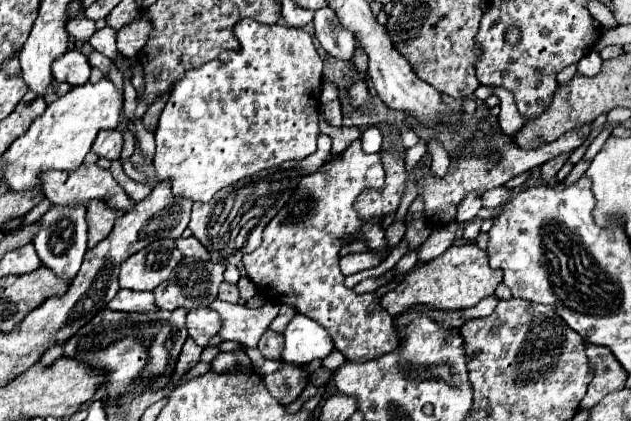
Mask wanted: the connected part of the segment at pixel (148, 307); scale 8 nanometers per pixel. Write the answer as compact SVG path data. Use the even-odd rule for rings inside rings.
M119 289L119 293L113 297L113 301L107 305L113 311L123 311L123 313L149 313L157 311L155 297L153 293L133 293L129 289Z

